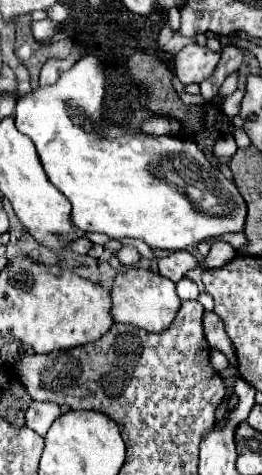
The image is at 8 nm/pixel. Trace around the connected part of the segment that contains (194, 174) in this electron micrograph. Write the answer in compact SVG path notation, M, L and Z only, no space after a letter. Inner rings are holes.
M88 53L68 71L64 71L54 85L38 87L36 91L18 99L16 105L16 127L34 141L46 175L50 175L50 181L72 203L72 223L82 233L98 231L110 239L132 237L144 241L150 249L164 251L182 251L208 237L240 233L246 221L246 203L236 185L230 183L192 141L144 133L132 135L102 121L98 107L102 107L104 87L104 67L96 55ZM66 105L86 111L86 117L98 125L98 133L84 133L76 123L72 123Z

